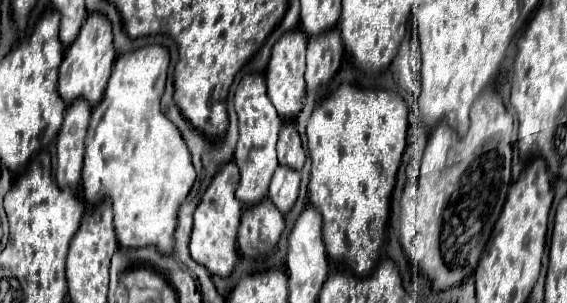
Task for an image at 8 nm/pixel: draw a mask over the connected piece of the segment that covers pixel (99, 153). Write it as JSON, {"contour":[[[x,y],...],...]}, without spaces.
{"contour":[[[158,44],[144,46],[118,56],[106,94],[102,102],[92,110],[92,120],[86,136],[84,168],[82,168],[84,200],[90,206],[98,206],[102,200],[108,200],[112,204],[118,244],[122,248],[154,246],[160,254],[172,254],[176,218],[196,178],[184,138],[180,136],[178,128],[160,110],[160,96],[166,84],[168,62],[170,62],[168,50]]]}

